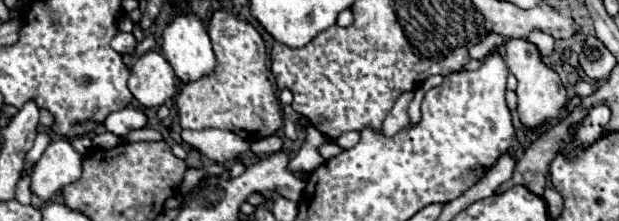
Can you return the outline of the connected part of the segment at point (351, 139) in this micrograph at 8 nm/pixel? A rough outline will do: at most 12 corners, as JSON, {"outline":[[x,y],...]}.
{"outline":[[359,132],[341,134],[335,144],[353,148],[359,142]]}

